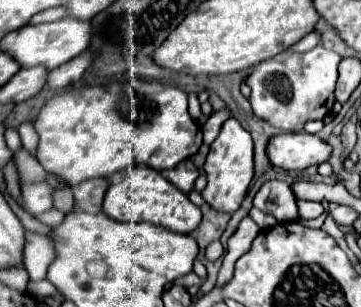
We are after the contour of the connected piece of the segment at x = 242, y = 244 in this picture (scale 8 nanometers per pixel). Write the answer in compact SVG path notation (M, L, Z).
M245 217L245 219L239 223L237 231L235 231L233 237L229 239L229 247L227 247L227 253L225 253L225 257L223 257L223 267L221 267L221 271L219 271L217 285L225 285L225 283L233 277L233 265L235 265L235 261L237 261L243 253L249 251L251 243L253 243L253 239L259 235L259 231L261 231L259 225L257 225L251 217Z

